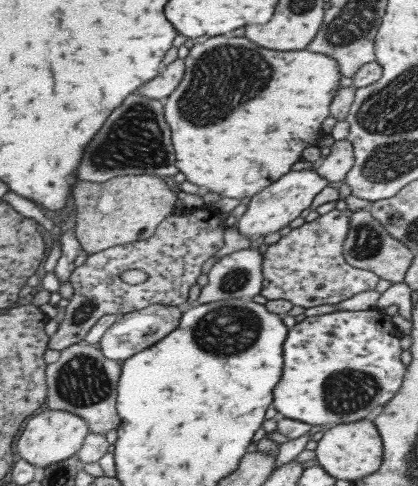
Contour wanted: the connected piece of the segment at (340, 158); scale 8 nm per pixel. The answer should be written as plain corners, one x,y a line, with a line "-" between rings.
346,139
336,140
329,149
330,153
324,158
320,158
317,168
314,170
328,182
340,182
353,165
352,145

